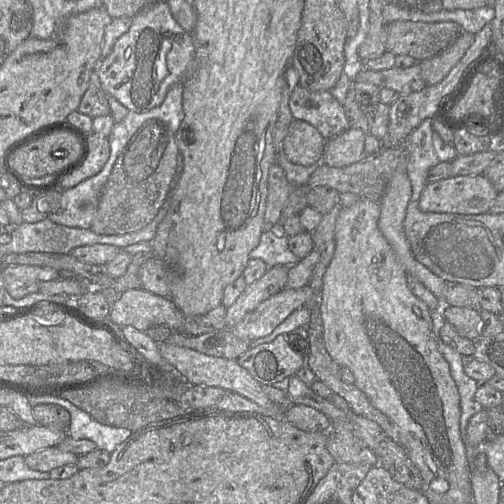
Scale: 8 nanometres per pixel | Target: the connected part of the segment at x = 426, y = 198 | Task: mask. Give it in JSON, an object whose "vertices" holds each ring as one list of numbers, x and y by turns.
{"vertices":[[483,174,459,175,427,183,419,199,423,212,488,213,498,192]]}

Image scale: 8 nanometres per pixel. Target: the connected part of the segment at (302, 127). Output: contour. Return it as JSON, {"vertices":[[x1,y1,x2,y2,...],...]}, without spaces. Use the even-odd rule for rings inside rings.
{"vertices":[[294,119,288,127,280,151,298,165,310,166,322,162,326,139,311,124]]}

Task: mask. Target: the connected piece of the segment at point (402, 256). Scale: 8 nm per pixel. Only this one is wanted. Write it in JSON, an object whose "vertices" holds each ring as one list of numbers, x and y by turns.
{"vertices":[[404,171,394,174,388,181,384,194,380,200,381,212,378,220,378,226,382,234,384,235,384,237,394,250,400,263,406,270,406,273,416,277,440,301,444,302,444,286,446,282,415,259,410,248,410,243,407,240,407,237,404,232,403,222,405,219,406,210,411,195,412,195,412,187,407,173]]}

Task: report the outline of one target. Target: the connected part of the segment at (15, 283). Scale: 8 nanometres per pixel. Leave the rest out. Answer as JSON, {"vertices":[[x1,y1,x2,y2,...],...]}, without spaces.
{"vertices":[[9,265,2,269,5,288,14,299,38,292,40,284,56,279,59,272,47,266]]}

